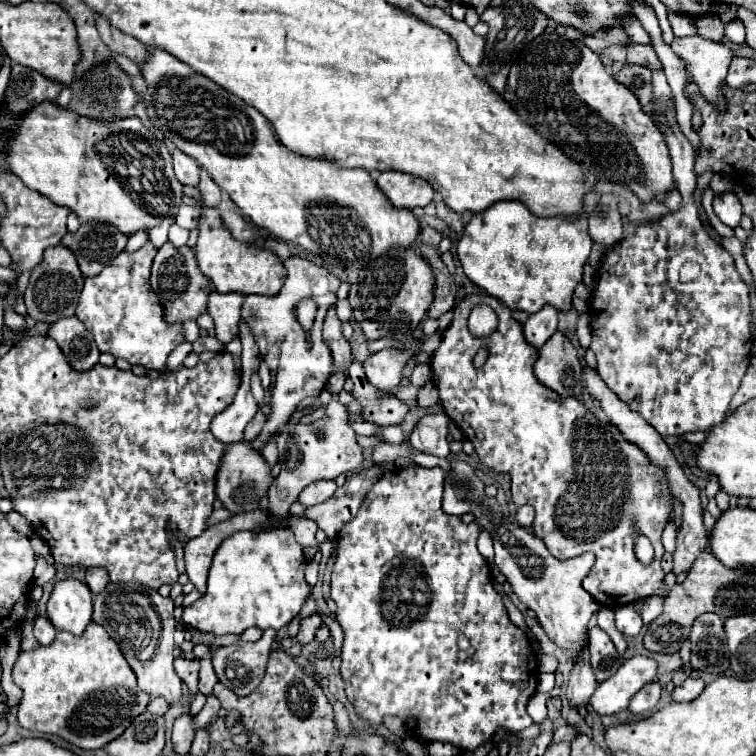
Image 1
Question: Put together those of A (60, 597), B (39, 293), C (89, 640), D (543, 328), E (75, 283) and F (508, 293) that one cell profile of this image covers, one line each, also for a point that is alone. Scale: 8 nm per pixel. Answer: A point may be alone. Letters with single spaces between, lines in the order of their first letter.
A
B E
C
D
F

